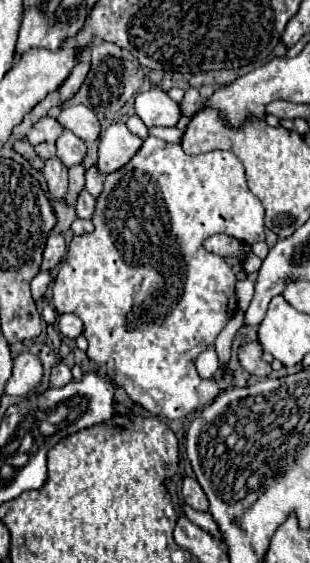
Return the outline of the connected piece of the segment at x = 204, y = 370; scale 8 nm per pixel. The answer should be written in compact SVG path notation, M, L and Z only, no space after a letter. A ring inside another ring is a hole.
M201 354L201 356L197 356L197 360L195 360L195 368L197 368L197 372L199 372L199 376L203 378L203 380L211 380L213 376L215 376L215 372L217 372L217 368L219 368L219 360L217 358L209 358L209 354Z

